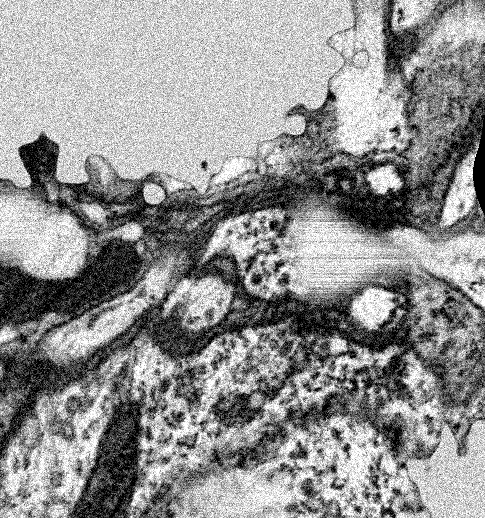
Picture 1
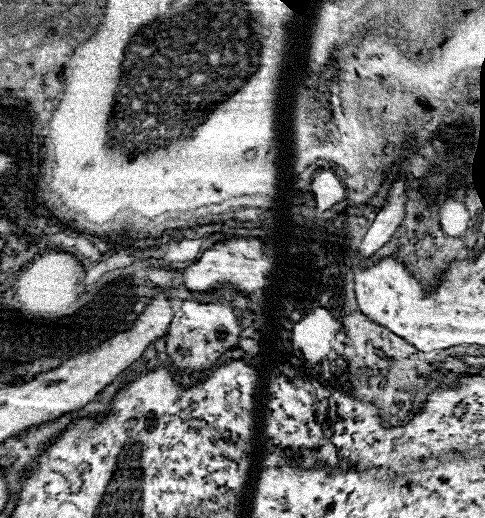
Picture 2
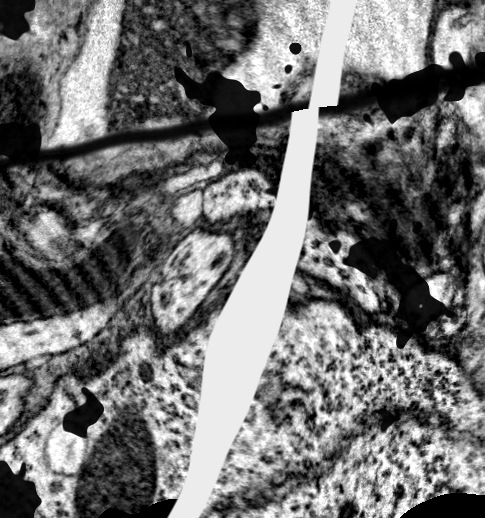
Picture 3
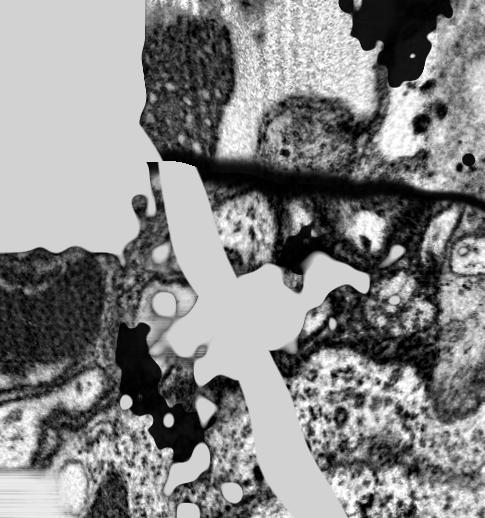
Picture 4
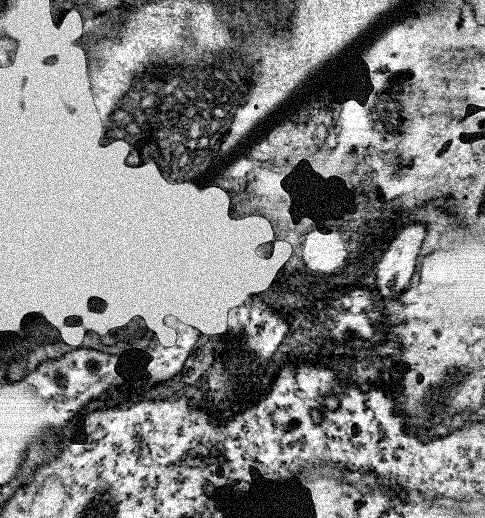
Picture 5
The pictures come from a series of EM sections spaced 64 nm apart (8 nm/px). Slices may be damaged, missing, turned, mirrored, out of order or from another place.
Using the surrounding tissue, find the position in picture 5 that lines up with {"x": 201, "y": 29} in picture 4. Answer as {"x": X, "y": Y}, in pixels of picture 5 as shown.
{"x": 227, "y": 47}

